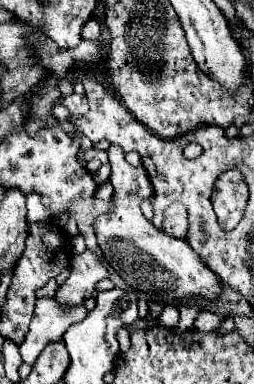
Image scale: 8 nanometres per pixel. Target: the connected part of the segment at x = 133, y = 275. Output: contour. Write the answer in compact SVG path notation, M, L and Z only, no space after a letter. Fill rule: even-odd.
M110 145L108 157L112 165L110 183L114 185L112 209L96 219L94 229L102 253L114 257L114 271L126 281L130 289L144 291L152 299L160 299L166 305L176 301L184 303L188 297L194 295L214 299L220 293L218 275L206 267L206 263L192 251L192 247L184 239L166 235L166 231L156 229L144 217L140 205L144 199L152 197L152 183L146 169L142 165L132 167L130 163L126 163L122 149L116 145Z

